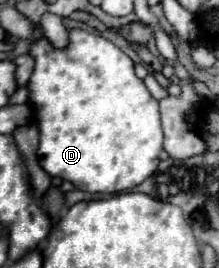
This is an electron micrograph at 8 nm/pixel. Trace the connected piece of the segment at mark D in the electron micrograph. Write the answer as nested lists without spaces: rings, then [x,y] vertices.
[[[70,30],[68,48],[56,50],[42,38],[32,46],[30,54],[36,60],[28,88],[40,126],[38,158],[50,176],[70,180],[76,188],[92,194],[116,194],[132,190],[156,172],[164,140],[158,102],[150,96],[144,82],[136,78],[134,62],[118,46],[86,30]]]

